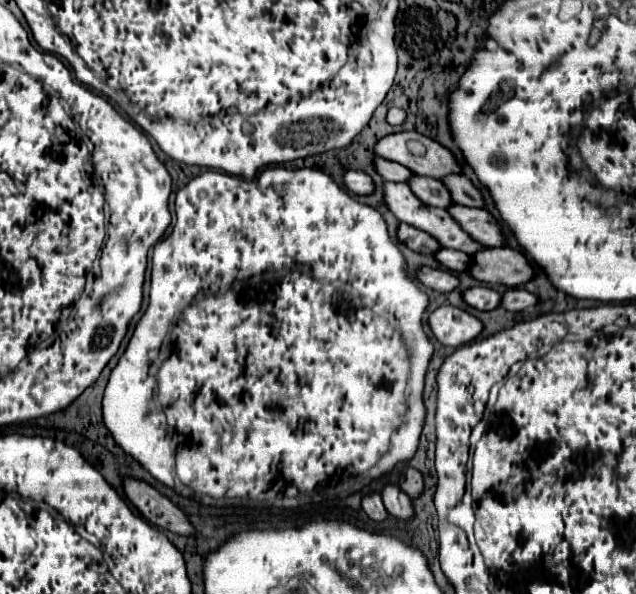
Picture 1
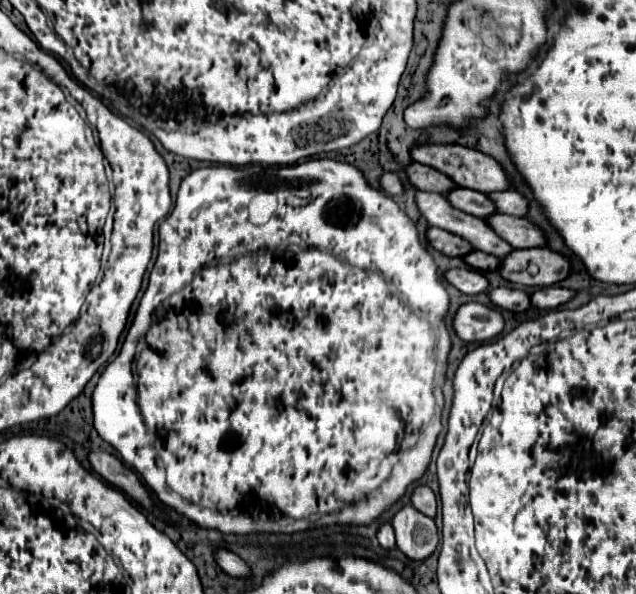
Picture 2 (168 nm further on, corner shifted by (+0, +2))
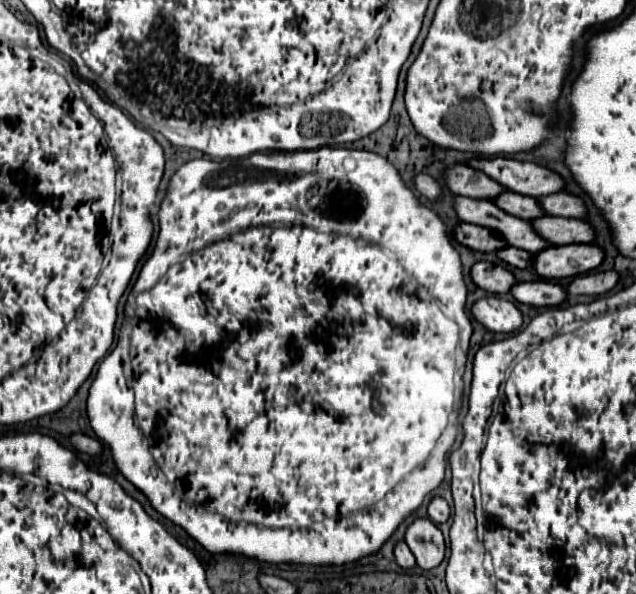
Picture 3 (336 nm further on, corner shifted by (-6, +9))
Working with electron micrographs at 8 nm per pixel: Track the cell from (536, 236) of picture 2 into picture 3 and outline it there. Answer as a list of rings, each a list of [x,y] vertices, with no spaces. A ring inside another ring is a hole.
[[[540,216],[530,222],[536,234],[540,234],[550,244],[586,244],[594,238],[594,230],[576,218]]]

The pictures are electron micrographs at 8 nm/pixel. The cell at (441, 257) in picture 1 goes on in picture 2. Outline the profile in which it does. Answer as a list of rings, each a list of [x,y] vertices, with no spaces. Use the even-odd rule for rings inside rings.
[[[472,251],[470,255],[464,257],[464,261],[474,267],[474,269],[480,269],[480,271],[496,271],[502,261],[494,255],[488,255],[488,253],[482,253],[482,251]]]

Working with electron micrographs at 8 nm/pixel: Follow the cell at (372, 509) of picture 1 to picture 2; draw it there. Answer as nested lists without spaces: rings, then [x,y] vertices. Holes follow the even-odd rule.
[[[384,523],[384,525],[380,527],[380,531],[378,531],[378,541],[380,541],[380,545],[382,545],[386,551],[392,551],[392,549],[396,547],[396,543],[394,543],[394,529],[392,529],[390,523]]]

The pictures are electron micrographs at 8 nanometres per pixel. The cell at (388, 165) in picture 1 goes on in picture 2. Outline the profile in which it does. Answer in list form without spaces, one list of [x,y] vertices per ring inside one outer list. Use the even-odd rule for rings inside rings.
[[[412,163],[406,169],[406,173],[408,173],[412,185],[416,185],[420,191],[432,191],[432,193],[446,195],[448,191],[458,189],[458,185],[450,177],[446,177],[444,173],[436,171],[434,167],[428,167],[422,163]]]

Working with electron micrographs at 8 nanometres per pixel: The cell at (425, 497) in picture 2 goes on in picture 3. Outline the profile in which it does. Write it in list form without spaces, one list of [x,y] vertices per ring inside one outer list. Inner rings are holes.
[[[440,496],[432,498],[432,500],[430,500],[430,504],[428,504],[428,516],[430,516],[436,524],[446,522],[446,520],[448,520],[448,516],[450,516],[450,508],[448,508],[446,500],[444,500],[444,498],[440,498]]]

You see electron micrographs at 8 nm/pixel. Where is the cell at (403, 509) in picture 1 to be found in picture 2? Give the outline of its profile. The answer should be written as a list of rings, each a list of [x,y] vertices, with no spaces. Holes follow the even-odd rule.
[[[412,505],[400,509],[394,515],[392,527],[398,549],[412,561],[428,559],[438,547],[438,529],[434,519],[422,515]]]

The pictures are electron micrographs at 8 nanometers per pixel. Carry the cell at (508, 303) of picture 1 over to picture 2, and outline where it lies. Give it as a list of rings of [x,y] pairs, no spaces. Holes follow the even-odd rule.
[[[544,287],[544,289],[538,289],[536,293],[532,293],[532,305],[540,307],[540,309],[554,309],[558,305],[568,303],[574,295],[576,295],[576,291],[572,291],[572,289]]]

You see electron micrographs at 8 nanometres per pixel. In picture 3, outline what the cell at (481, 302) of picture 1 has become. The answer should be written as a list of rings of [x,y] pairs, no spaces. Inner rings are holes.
[[[534,280],[534,282],[516,282],[510,290],[510,294],[530,306],[558,306],[566,298],[566,290],[558,284],[546,282],[546,280]]]

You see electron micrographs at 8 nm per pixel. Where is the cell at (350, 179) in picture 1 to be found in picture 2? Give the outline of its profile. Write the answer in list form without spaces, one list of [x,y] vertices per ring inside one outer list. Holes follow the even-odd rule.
[[[384,173],[380,177],[380,185],[388,195],[400,195],[404,193],[404,183],[400,181],[400,177],[396,173]]]

